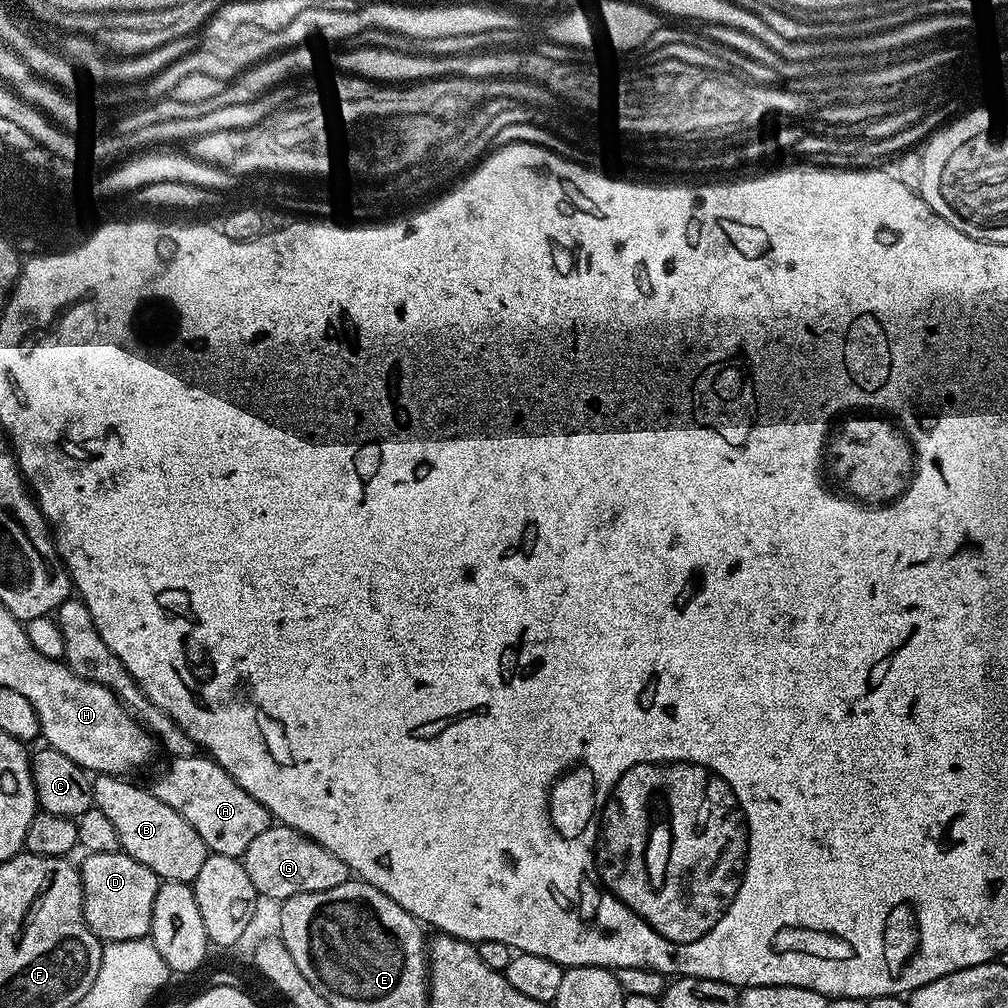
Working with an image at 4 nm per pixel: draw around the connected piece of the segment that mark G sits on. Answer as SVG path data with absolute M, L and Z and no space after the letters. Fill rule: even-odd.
M279 822L262 830L262 834L246 846L242 863L250 882L254 882L257 897L264 899L265 896L275 902L289 900L298 894L334 890L334 886L342 886L350 878L346 862L342 862L338 854L330 854L326 846Z

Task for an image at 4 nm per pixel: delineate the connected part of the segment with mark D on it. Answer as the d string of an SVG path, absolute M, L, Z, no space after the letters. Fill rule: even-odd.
M122 850L110 854L89 852L83 858L78 867L84 880L84 920L88 929L101 942L145 939L152 931L154 900L162 883L160 877Z

